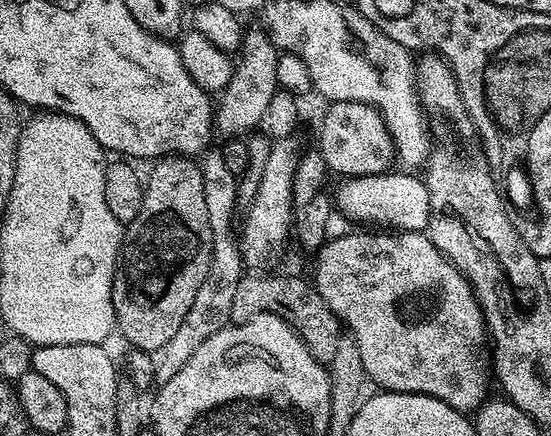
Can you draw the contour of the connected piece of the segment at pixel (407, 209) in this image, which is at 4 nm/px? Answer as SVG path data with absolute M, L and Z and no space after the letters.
M385 172L374 177L345 179L339 188L334 202L337 209L351 221L372 222L380 228L389 228L396 232L421 233L427 229L426 224L432 212L427 183L410 176L408 172Z

